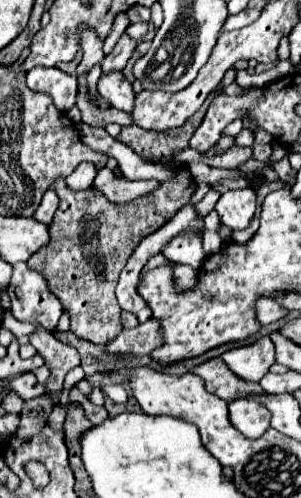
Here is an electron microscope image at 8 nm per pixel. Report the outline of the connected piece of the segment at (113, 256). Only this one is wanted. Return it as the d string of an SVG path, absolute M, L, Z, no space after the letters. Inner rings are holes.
M169 162L169 166L175 170L175 176L171 180L165 180L153 192L139 196L129 204L113 204L103 196L103 192L91 186L89 190L101 196L101 206L107 206L107 210L101 210L101 212L93 210L91 214L89 208L85 206L83 210L79 208L79 214L75 214L75 220L73 220L73 190L65 184L65 178L57 178L57 182L53 182L53 190L57 192L61 204L55 212L53 222L49 224L51 242L49 246L43 246L41 250L37 250L37 254L33 254L27 260L27 264L29 268L41 272L47 278L49 290L61 300L63 308L69 310L71 332L77 338L83 338L95 344L109 344L123 330L121 320L119 320L121 308L115 298L115 284L117 284L119 272L127 264L129 256L133 254L141 238L153 234L153 230L169 222L173 214L181 206L185 206L191 200L193 192L197 190L195 178L191 176L187 164ZM73 226L89 226L89 234L81 234L81 230L73 230Z

